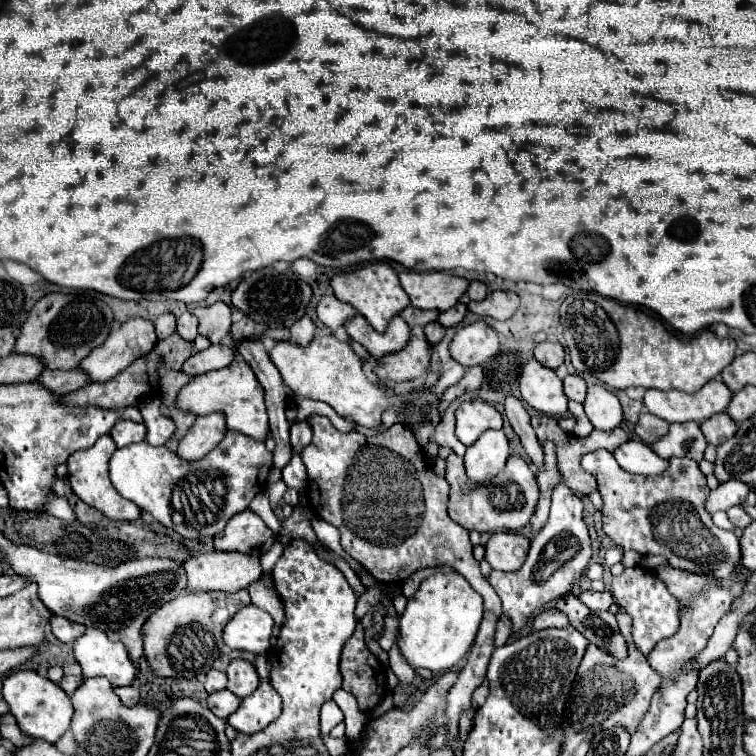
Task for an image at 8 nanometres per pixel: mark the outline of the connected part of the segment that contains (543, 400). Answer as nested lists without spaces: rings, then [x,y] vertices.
[[[535,358],[523,366],[519,390],[523,400],[541,414],[563,416],[567,412],[563,380],[555,374],[555,370],[547,370],[547,366],[541,366]]]

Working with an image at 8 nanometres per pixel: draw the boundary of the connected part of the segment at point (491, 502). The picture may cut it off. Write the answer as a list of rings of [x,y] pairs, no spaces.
[[[451,454],[447,458],[447,482],[451,484],[451,498],[449,498],[449,516],[461,524],[467,530],[477,532],[497,532],[497,530],[511,530],[517,532],[525,528],[535,514],[537,500],[539,500],[539,484],[535,480],[535,474],[527,466],[523,458],[509,456],[507,466],[503,472],[499,472],[491,482],[475,484],[467,478],[463,458],[457,454]]]

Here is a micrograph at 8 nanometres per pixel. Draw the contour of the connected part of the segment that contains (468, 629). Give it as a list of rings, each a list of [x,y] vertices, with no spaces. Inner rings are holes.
[[[435,572],[429,578],[425,578],[415,596],[409,598],[407,608],[399,622],[397,644],[413,668],[429,668],[433,672],[445,672],[453,668],[469,652],[475,634],[479,630],[481,618],[483,618],[483,598],[471,588],[467,580],[457,572]]]

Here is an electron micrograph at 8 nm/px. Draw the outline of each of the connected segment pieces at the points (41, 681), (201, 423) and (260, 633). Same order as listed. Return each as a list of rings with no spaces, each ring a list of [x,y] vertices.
[[[17,670],[9,674],[3,682],[3,698],[9,704],[11,714],[17,718],[23,734],[33,738],[43,738],[47,742],[57,742],[69,728],[73,718],[73,704],[69,696],[45,676],[39,676],[35,670]]]
[[[223,412],[199,416],[185,434],[185,438],[179,442],[177,454],[185,460],[199,460],[207,456],[221,442],[225,432],[227,432],[227,424]]]
[[[255,604],[243,606],[225,626],[223,640],[231,648],[261,654],[269,650],[269,638],[275,622],[269,612]]]

